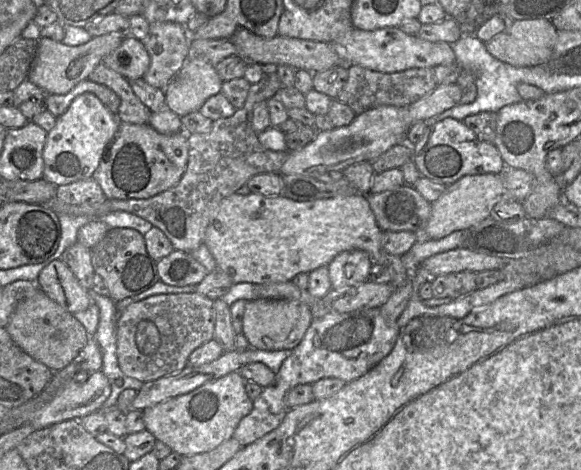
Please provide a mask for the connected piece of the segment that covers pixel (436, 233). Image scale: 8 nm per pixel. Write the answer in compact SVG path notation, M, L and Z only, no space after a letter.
M486 173L463 176L447 186L443 194L431 203L431 215L420 236L425 239L441 239L452 232L469 229L490 217L493 208L507 198L502 174Z

